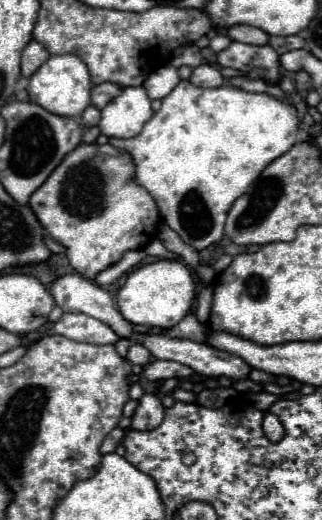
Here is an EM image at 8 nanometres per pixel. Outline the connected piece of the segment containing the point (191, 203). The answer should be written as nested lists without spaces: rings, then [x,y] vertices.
[[[188,80],[162,100],[162,108],[144,124],[144,130],[128,140],[112,138],[110,144],[132,156],[136,182],[150,192],[162,220],[196,250],[204,250],[224,236],[224,222],[234,200],[260,176],[260,172],[290,146],[298,142],[298,116],[290,102],[276,100],[268,94],[252,94],[232,86],[200,88]]]

